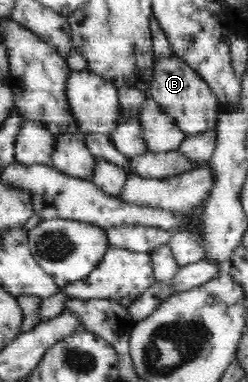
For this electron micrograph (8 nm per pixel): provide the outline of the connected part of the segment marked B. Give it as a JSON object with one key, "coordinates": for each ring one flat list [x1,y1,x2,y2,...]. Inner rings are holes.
{"coordinates":[[174,51,168,58,155,57,152,76,154,79,150,83,150,98,160,106,162,113,168,114,176,122,182,133,186,136,196,135,217,127,222,109,219,100,213,95,209,85]]}

